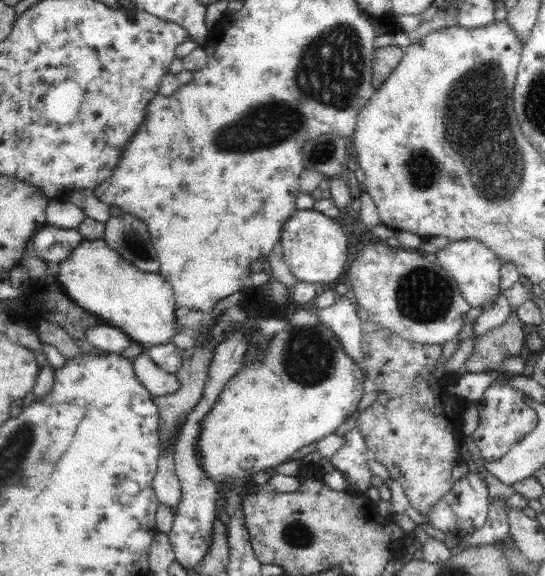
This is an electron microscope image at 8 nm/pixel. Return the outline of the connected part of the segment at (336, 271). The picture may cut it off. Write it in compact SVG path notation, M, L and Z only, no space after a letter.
M303 209L295 211L293 217L283 225L281 231L281 241L279 245L283 247L283 259L289 265L291 273L301 281L301 283L331 283L341 277L343 265L347 261L347 237L345 231L341 229L339 219L331 219L323 215L321 211L313 209Z

